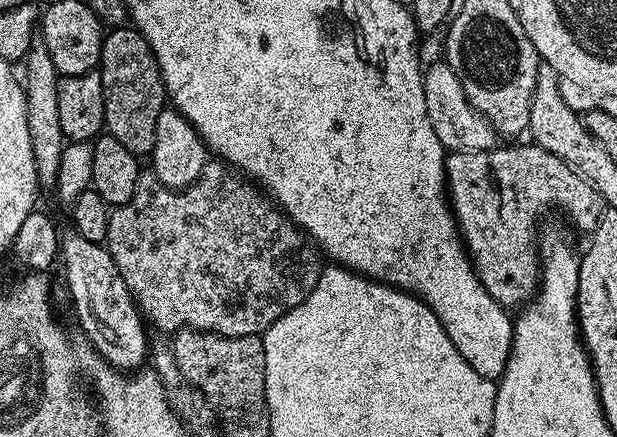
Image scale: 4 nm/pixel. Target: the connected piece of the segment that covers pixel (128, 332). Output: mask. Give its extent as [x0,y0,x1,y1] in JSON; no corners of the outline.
[60,229,148,373]

